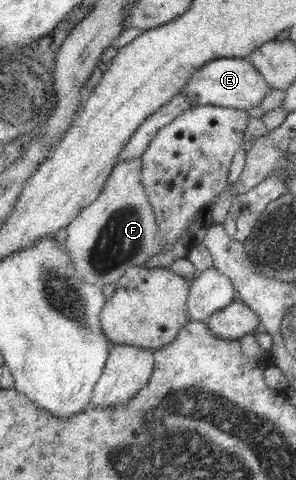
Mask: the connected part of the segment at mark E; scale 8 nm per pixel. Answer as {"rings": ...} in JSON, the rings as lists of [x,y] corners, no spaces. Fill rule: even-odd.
{"rings":[[[213,58],[204,63],[190,78],[182,85],[182,90],[174,95],[165,105],[162,105],[149,115],[138,128],[134,130],[125,143],[121,153],[118,153],[117,162],[125,161],[134,157],[140,157],[144,149],[147,149],[149,142],[153,139],[158,129],[169,124],[173,119],[186,109],[196,105],[218,105],[224,108],[240,109],[245,111],[255,107],[269,93],[270,85],[263,79],[263,76],[245,58]]]}

